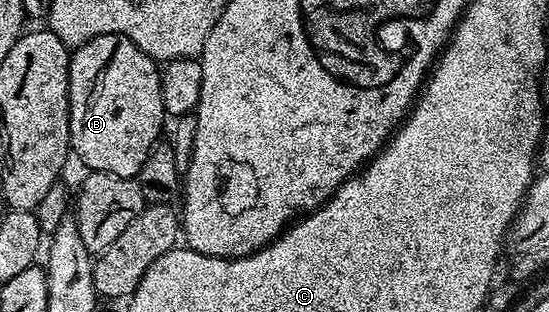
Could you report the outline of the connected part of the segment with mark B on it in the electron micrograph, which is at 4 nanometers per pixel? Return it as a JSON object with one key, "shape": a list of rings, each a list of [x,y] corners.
{"shape":[[[119,33],[96,35],[71,52],[68,71],[70,148],[73,156],[78,156],[87,165],[87,170],[137,178],[150,155],[150,150],[159,144],[162,120],[167,120],[168,117],[164,103],[160,99],[161,78],[159,62],[140,51],[140,47],[132,43],[132,39]]]}

